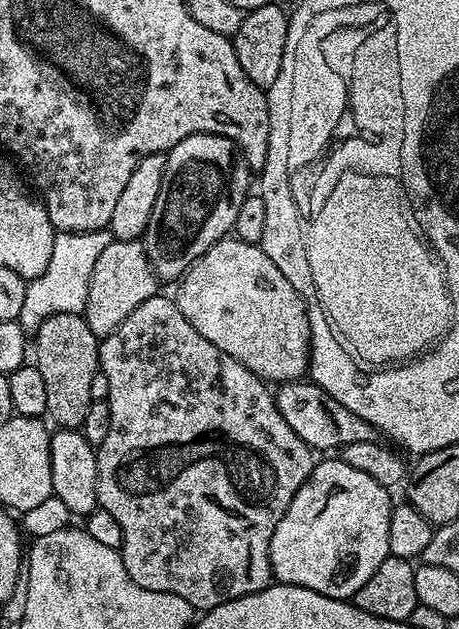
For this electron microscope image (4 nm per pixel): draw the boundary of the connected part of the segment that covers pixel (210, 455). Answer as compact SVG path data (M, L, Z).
M163 294L146 298L138 310L134 310L110 335L99 341L99 371L106 374L110 381L107 402L110 406L110 434L106 434L106 442L96 448L96 465L98 466L98 482L96 483L96 502L107 510L120 527L120 547L118 549L122 562L126 566L126 574L138 582L138 586L146 586L146 590L158 590L166 594L178 594L178 598L186 598L193 610L207 610L214 606L222 606L222 602L230 602L234 598L242 598L246 594L262 591L273 583L270 566L270 538L274 538L274 530L278 522L282 522L282 514L290 506L294 494L310 478L314 467L313 449L308 447L294 430L282 418L276 405L273 389L260 377L254 375L242 362L230 358L214 342L209 342L186 322L186 314L178 310L175 299L168 300Z

